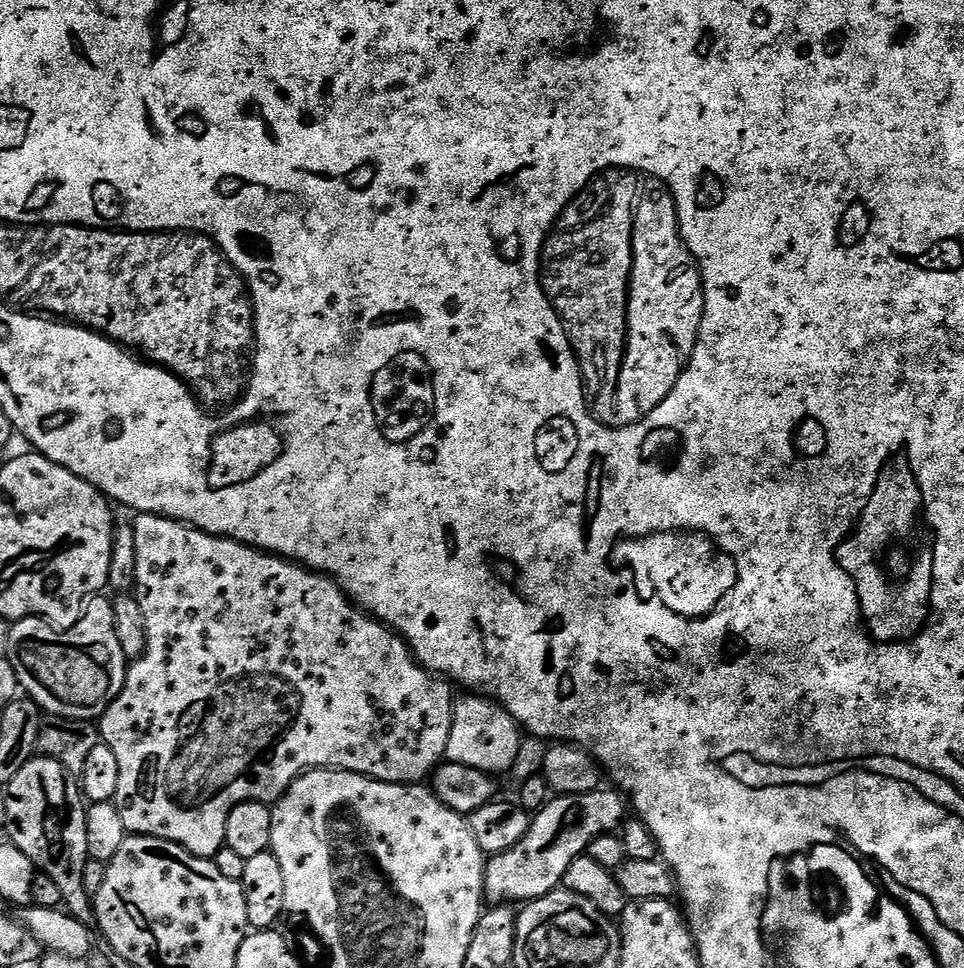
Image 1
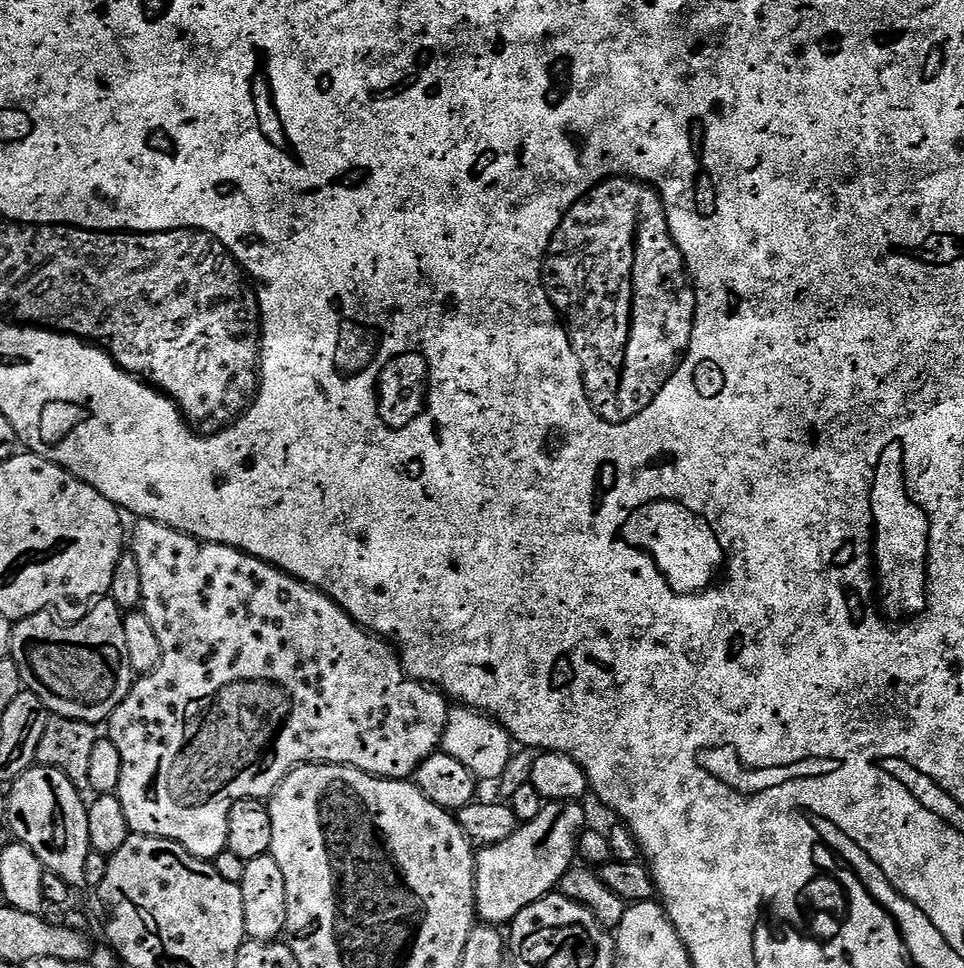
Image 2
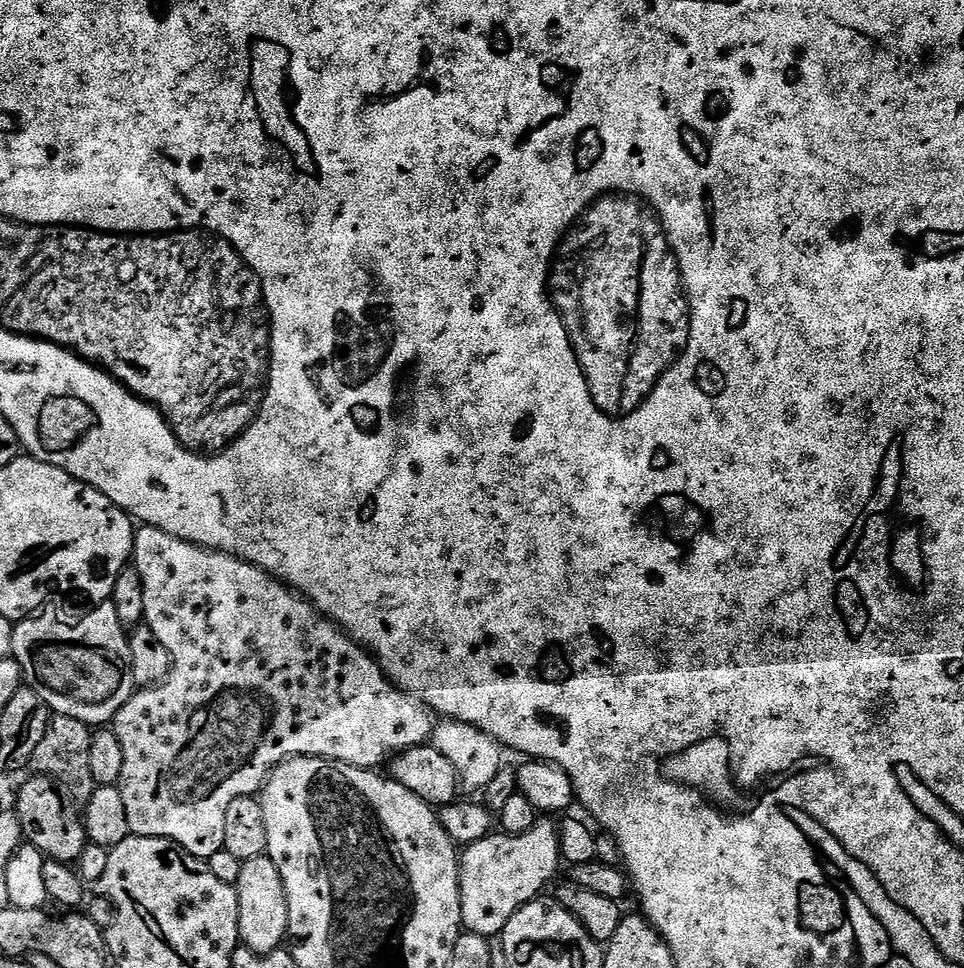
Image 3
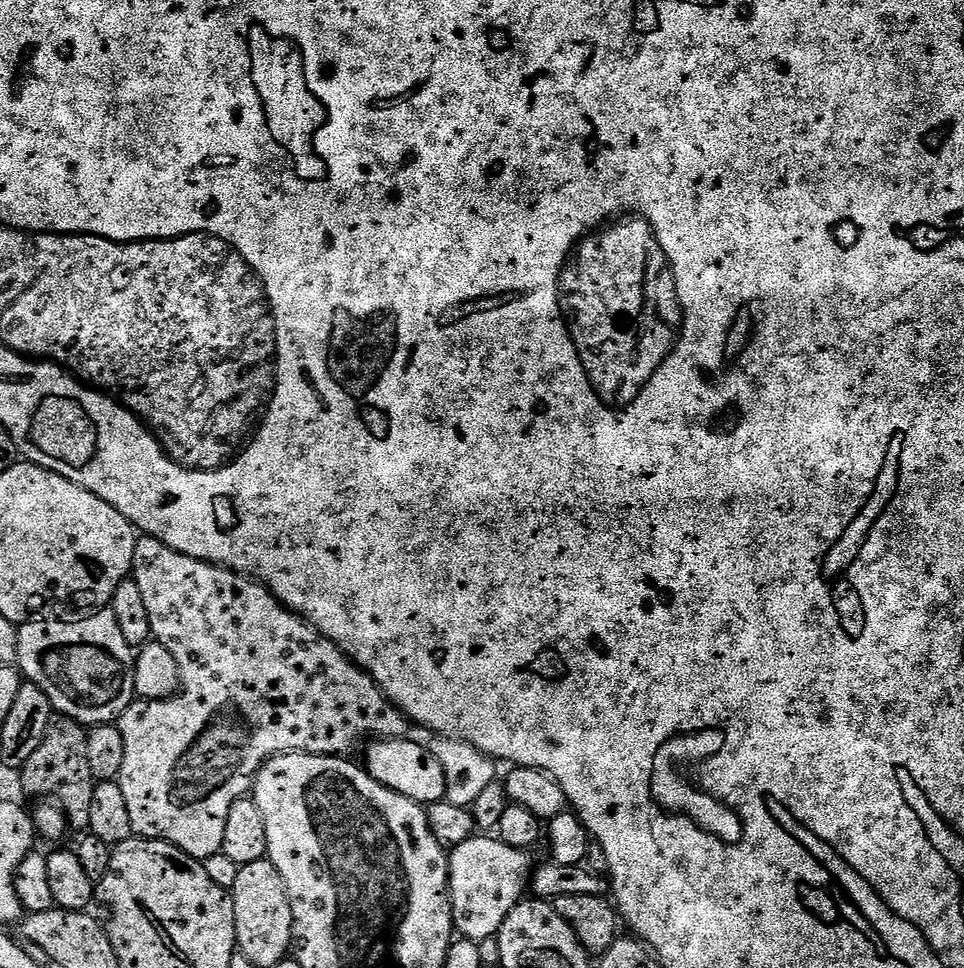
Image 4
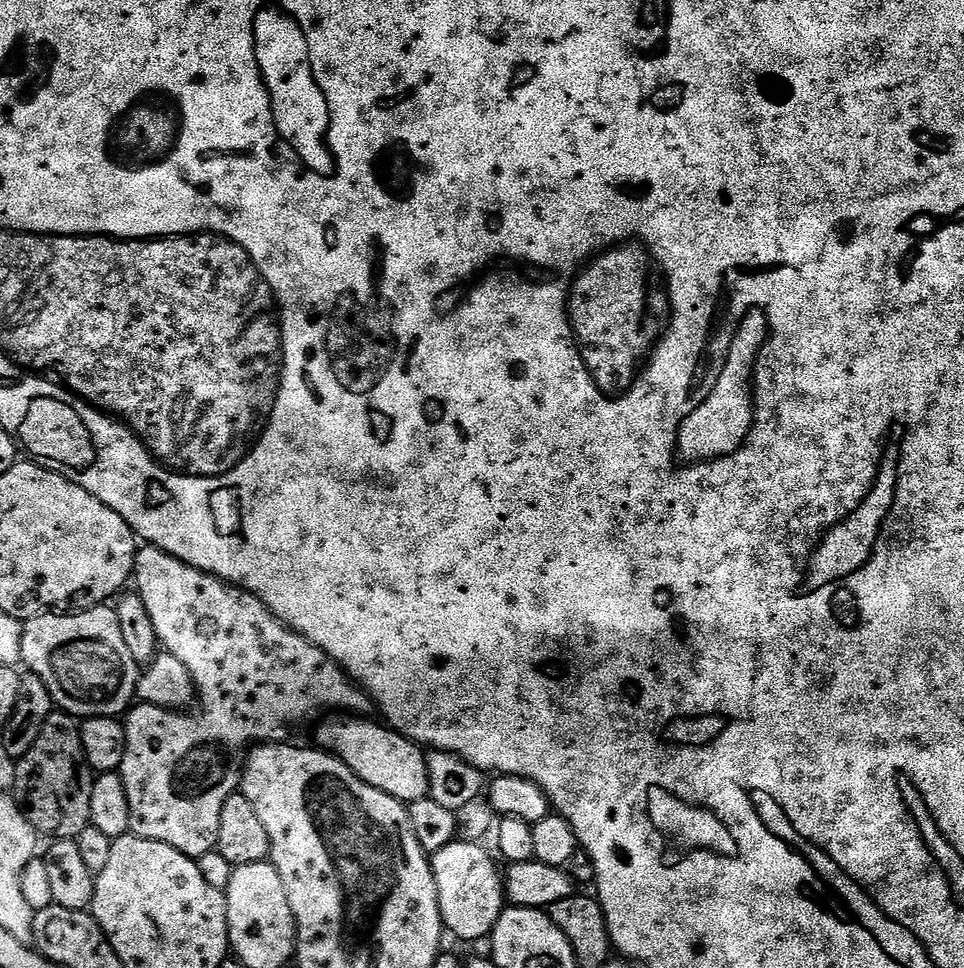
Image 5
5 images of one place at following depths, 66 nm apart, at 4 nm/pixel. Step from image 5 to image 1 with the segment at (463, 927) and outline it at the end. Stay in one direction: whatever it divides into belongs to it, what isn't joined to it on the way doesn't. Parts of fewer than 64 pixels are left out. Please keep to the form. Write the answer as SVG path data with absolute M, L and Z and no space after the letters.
M597 790L577 796L553 795L547 804L531 817L526 838L522 838L522 842L518 842L518 846L514 846L509 852L498 854L487 861L484 870L485 897L493 905L508 906L516 902L512 900L531 902L561 887L566 870L570 870L570 862L574 862L574 858L585 855L596 836L615 833L626 820L625 797L616 790L604 791Z

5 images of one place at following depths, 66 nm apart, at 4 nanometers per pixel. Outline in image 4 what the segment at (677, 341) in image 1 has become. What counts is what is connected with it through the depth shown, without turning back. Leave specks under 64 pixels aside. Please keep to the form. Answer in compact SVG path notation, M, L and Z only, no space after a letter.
M653 246L646 262L646 278L644 279L644 310L640 314L638 335L636 338L636 358L632 362L632 371L626 382L622 382L622 390L618 397L621 405L631 404L644 383L656 373L666 362L666 358L676 347L680 334L680 326L684 322L684 311L678 298L678 286L672 273L668 256L659 246Z

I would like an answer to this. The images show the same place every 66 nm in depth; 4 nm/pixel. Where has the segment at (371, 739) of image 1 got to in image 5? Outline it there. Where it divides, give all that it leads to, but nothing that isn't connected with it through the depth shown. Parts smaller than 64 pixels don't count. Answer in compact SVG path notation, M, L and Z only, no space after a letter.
M144 546L136 553L134 562L134 590L142 598L146 606L146 614L150 614L150 622L154 622L154 630L159 640L159 647L165 652L174 654L186 670L190 670L192 682L198 693L198 704L200 700L200 713L197 716L184 716L183 711L159 708L153 704L137 703L127 713L124 733L126 734L126 754L121 762L118 774L124 780L126 798L130 806L130 832L133 836L141 836L154 842L166 842L166 846L174 846L182 854L193 858L199 858L202 854L213 851L218 842L218 822L222 818L222 806L226 806L226 798L230 798L241 787L242 784L242 760L236 757L240 751L251 749L265 742L284 742L289 739L288 727L291 724L300 724L307 716L316 716L323 708L337 708L340 714L364 714L370 708L370 697L340 665L334 663L314 642L307 640L302 634L298 634L293 628L288 628L280 621L271 610L263 604L254 594L246 590L236 588L225 580L219 580L209 572L198 570L178 558L168 556L166 550Z

